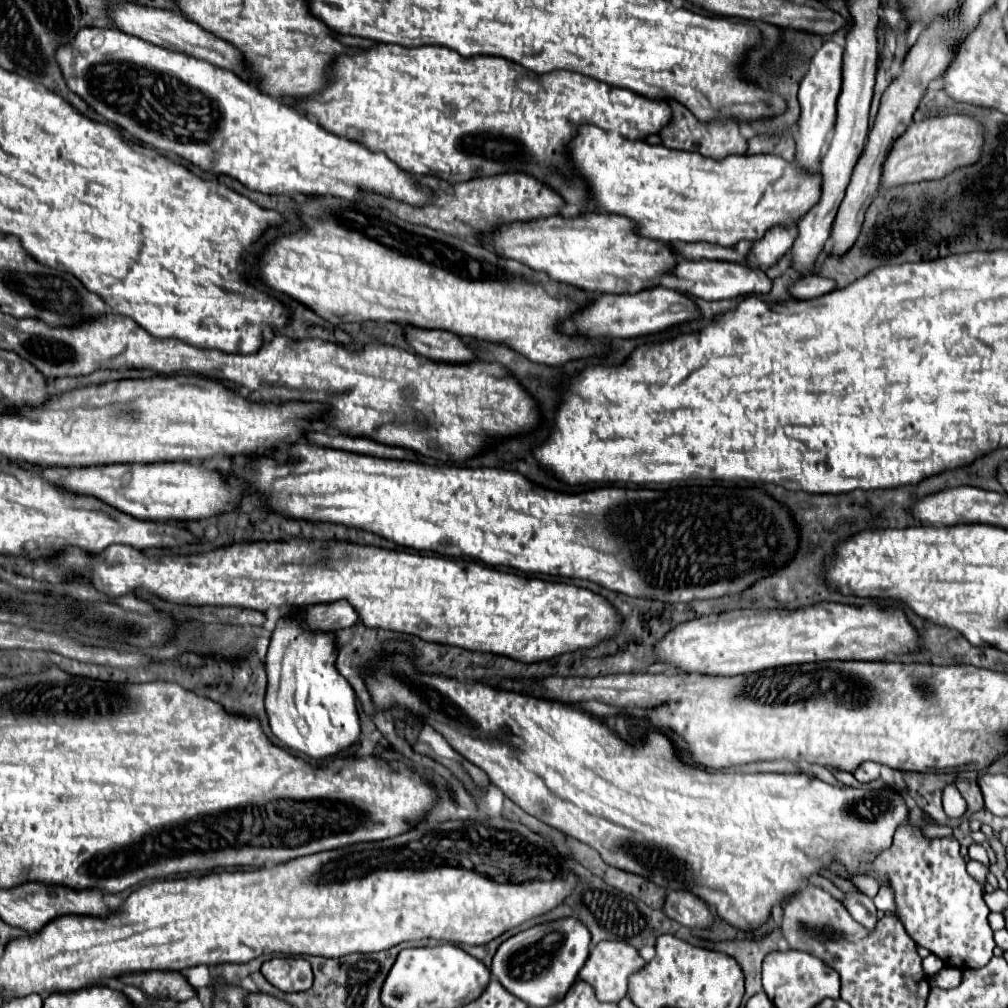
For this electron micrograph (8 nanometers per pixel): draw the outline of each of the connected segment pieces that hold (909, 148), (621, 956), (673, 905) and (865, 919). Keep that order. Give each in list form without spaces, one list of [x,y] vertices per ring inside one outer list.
[[[969,115],[931,117],[913,123],[901,137],[895,139],[883,161],[881,189],[887,191],[899,185],[941,179],[957,167],[973,165],[981,155],[981,145],[983,145],[983,127]]]
[[[601,941],[591,949],[589,959],[585,961],[585,965],[583,965],[581,973],[579,973],[579,979],[587,981],[589,985],[595,987],[599,1001],[619,1003],[627,995],[627,979],[629,979],[629,975],[639,971],[643,965],[645,965],[645,961],[641,959],[639,951],[633,945],[629,945],[625,941]]]
[[[681,889],[667,891],[663,911],[671,919],[687,927],[707,927],[713,921],[709,907],[703,905],[703,901],[699,901],[697,897],[693,897],[693,893]]]
[[[863,893],[845,895],[843,903],[845,903],[845,907],[849,909],[849,913],[853,915],[855,921],[859,921],[867,929],[875,929],[875,925],[877,925],[877,909],[875,909],[873,901],[867,895],[863,895]]]

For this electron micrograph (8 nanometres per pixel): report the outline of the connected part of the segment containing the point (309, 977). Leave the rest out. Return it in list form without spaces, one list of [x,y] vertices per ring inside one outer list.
[[[269,959],[261,967],[263,977],[285,993],[305,991],[313,985],[313,971],[305,959]]]

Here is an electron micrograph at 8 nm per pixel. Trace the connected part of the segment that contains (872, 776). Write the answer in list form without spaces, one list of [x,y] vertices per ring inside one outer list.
[[[867,761],[867,763],[861,763],[861,765],[853,771],[853,775],[855,775],[855,779],[862,784],[871,783],[871,781],[879,779],[879,769],[881,769],[881,765]]]

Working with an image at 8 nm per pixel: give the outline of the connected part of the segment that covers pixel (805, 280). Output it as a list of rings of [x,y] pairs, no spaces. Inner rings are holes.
[[[807,275],[797,279],[791,287],[789,287],[789,295],[795,299],[813,299],[813,297],[821,297],[829,291],[835,289],[835,283],[831,279],[825,277],[817,277],[817,275]]]

